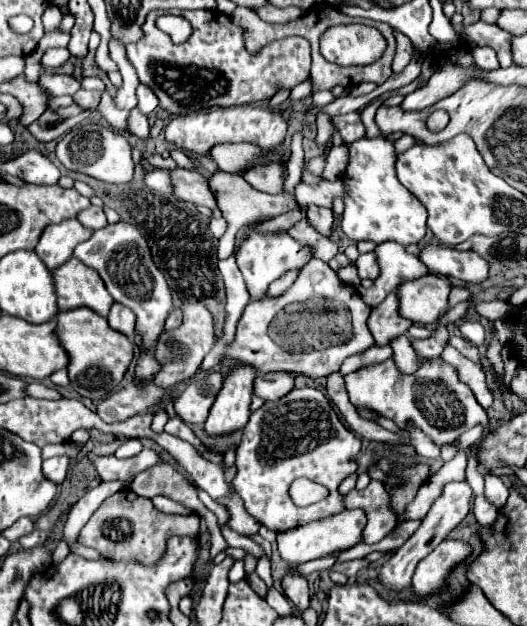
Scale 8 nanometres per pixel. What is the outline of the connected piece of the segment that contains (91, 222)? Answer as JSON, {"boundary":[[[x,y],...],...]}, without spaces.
{"boundary":[[[91,205],[89,209],[77,213],[77,221],[81,221],[83,227],[89,227],[89,229],[93,229],[93,231],[107,225],[107,219],[105,219],[101,207],[93,207],[93,205]]]}

